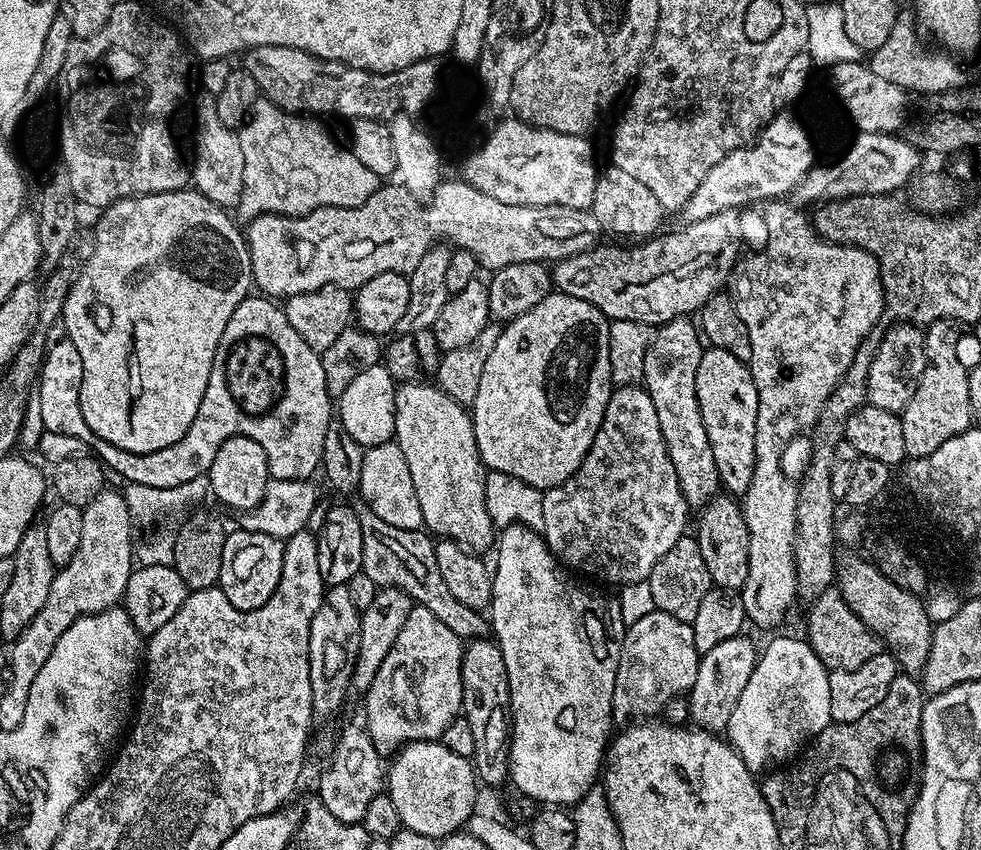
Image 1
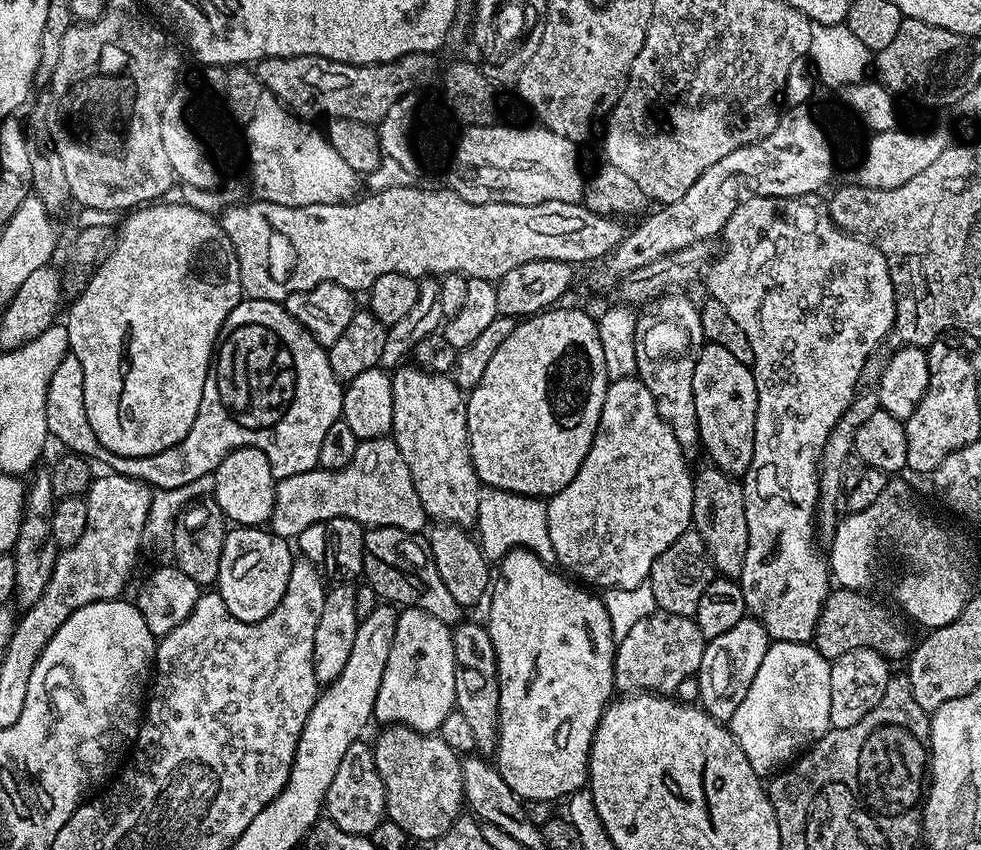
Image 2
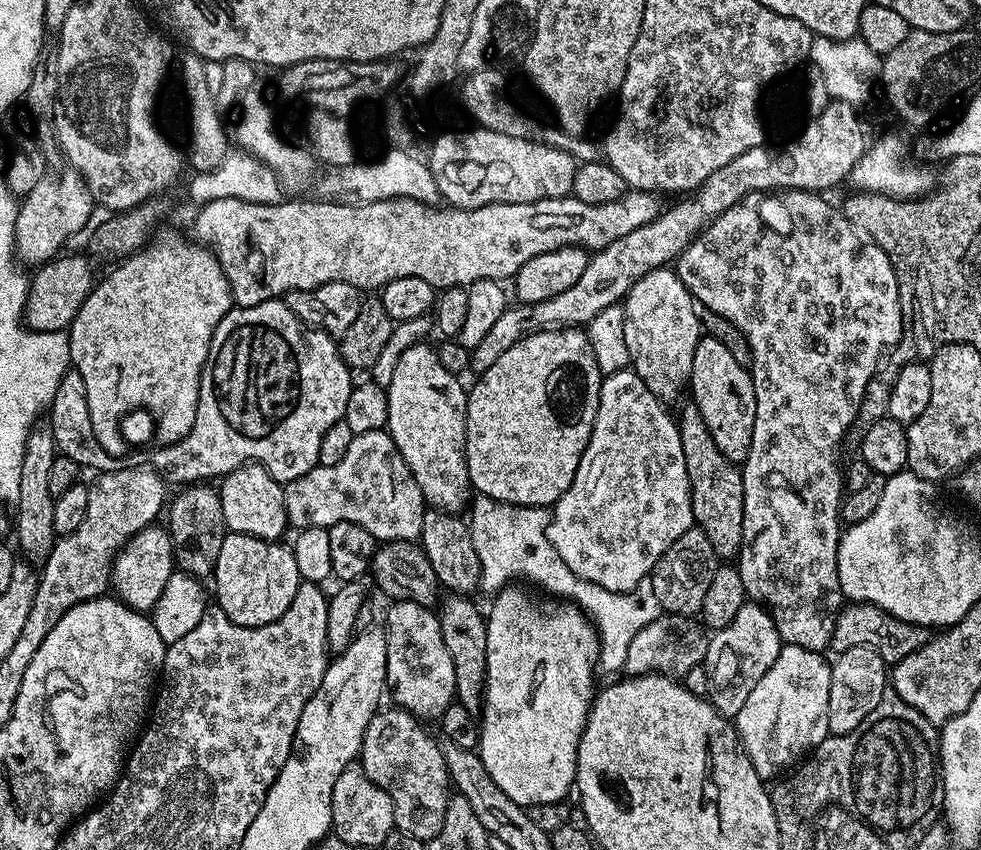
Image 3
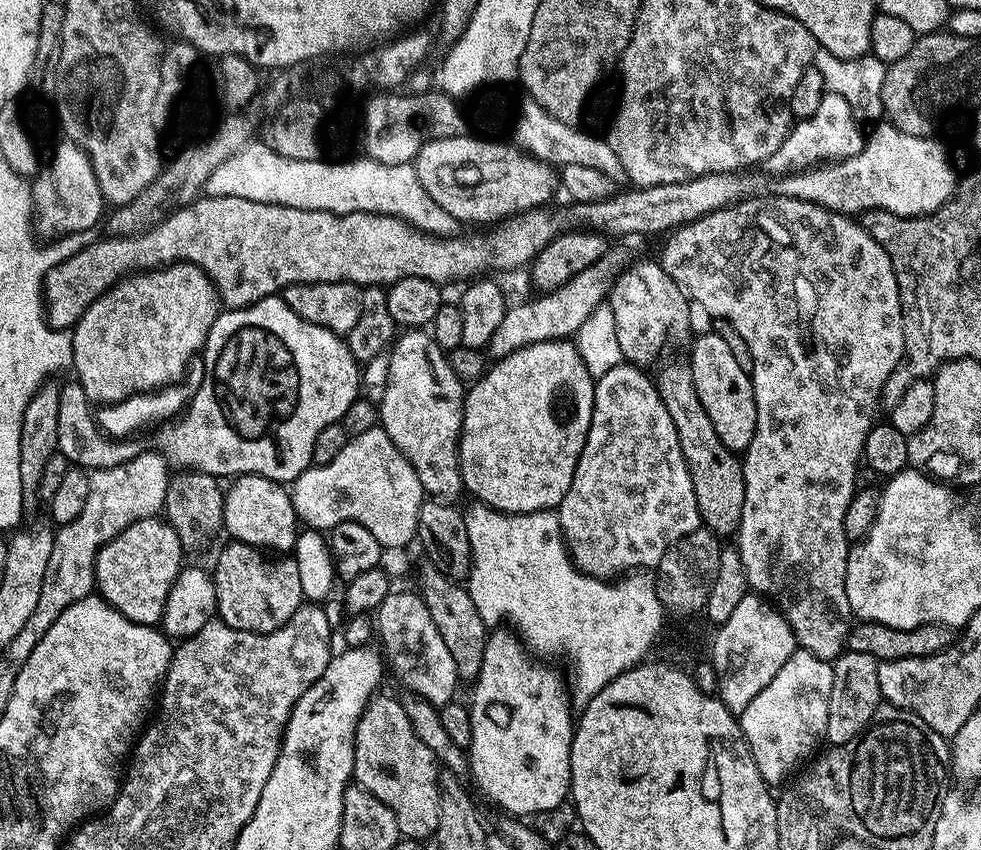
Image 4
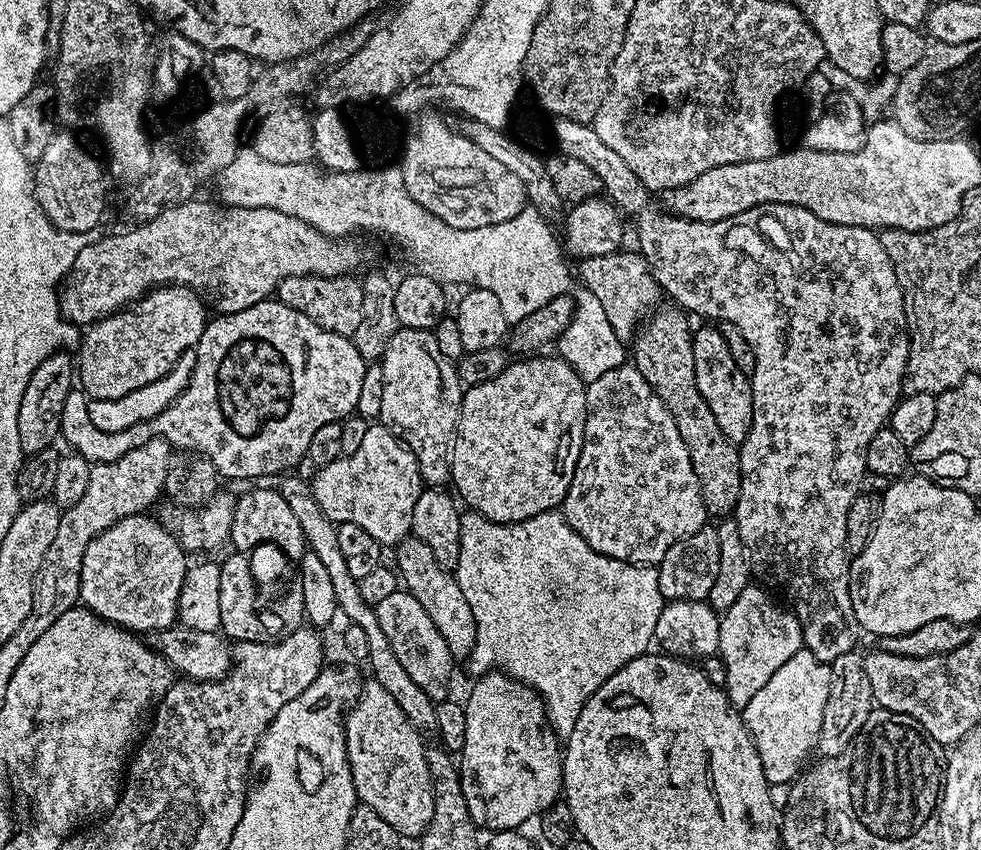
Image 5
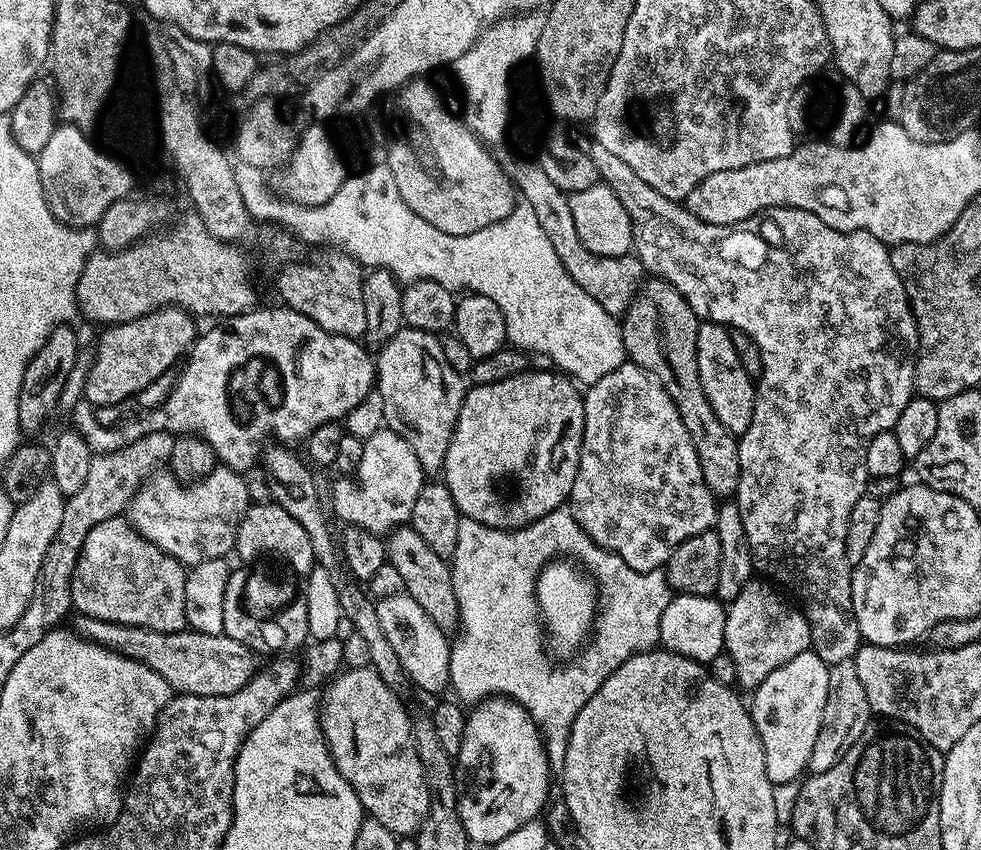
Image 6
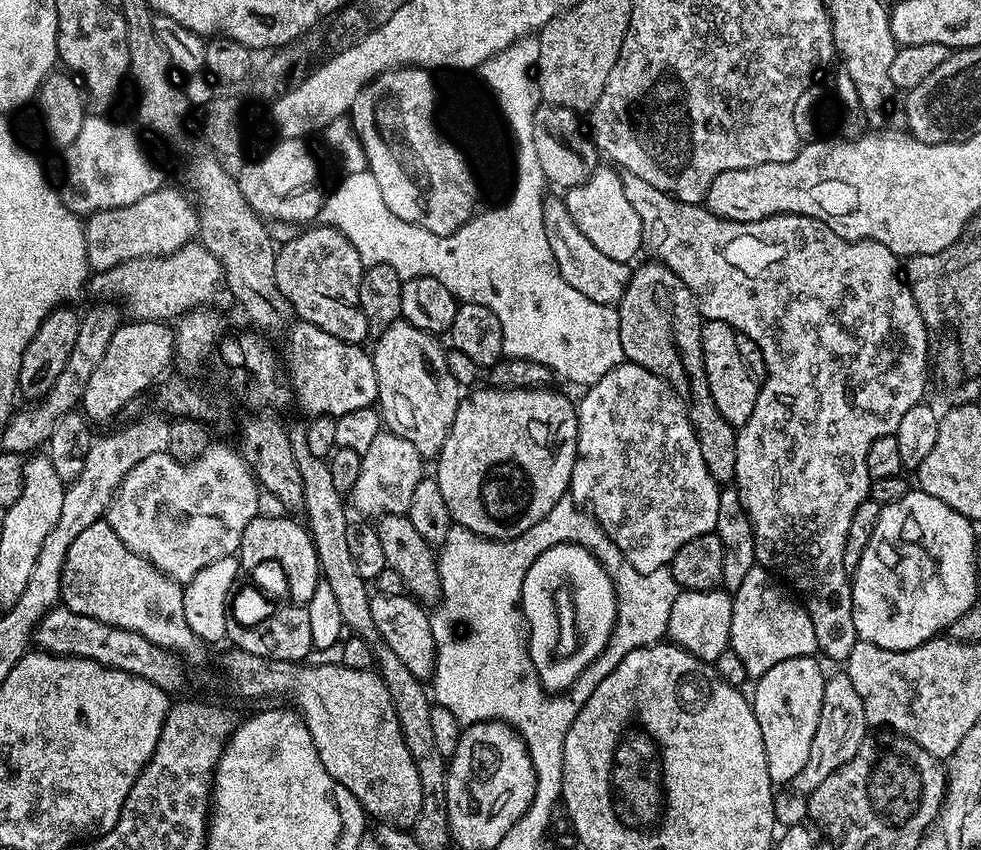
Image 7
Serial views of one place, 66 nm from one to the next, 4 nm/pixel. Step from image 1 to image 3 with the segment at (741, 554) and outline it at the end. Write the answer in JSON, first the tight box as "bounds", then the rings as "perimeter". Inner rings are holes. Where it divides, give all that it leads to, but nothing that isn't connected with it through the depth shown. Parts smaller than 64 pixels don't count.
{"bounds":[676,403,744,562],"perimeter":[[[685,403],[680,416],[676,420],[676,428],[682,438],[682,454],[686,458],[686,474],[690,478],[690,490],[692,491],[692,518],[695,527],[701,528],[710,538],[710,546],[714,546],[714,554],[724,562],[732,562],[740,555],[740,547],[744,539],[742,538],[742,518],[744,517],[744,473],[737,465],[732,464],[718,450],[714,443],[714,438],[710,438],[710,430],[706,430],[706,422],[702,419],[702,414],[698,406],[694,403]]]}

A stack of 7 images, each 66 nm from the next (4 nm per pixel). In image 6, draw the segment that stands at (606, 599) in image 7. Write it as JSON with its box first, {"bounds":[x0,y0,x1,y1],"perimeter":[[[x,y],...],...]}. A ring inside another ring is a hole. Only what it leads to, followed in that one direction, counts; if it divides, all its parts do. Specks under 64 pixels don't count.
{"bounds":[536,558,598,654],"perimeter":[[[560,558],[545,564],[536,578],[536,606],[546,621],[546,632],[562,651],[572,654],[589,639],[598,611],[598,593],[591,576],[575,563]]]}

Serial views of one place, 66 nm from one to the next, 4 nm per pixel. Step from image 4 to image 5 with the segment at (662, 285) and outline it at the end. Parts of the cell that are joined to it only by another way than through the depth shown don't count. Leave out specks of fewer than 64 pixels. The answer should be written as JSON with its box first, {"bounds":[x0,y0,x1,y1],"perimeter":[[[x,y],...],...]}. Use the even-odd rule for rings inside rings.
{"bounds":[578,250,662,341],"perimeter":[[[621,250],[610,255],[589,256],[581,259],[580,276],[578,278],[584,282],[587,293],[598,298],[602,304],[602,310],[606,313],[606,318],[610,321],[610,326],[618,338],[629,341],[637,331],[640,320],[645,319],[647,314],[660,302],[662,289],[654,275],[652,268],[646,262],[639,251]]]}

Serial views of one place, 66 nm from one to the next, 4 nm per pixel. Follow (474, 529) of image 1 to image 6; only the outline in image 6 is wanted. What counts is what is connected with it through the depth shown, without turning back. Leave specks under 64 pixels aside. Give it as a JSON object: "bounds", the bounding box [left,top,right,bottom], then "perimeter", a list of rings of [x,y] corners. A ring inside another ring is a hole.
{"bounds":[374,326,465,474],"perimeter":[[[405,326],[398,334],[394,334],[394,338],[390,338],[390,342],[383,344],[379,352],[380,357],[377,355],[374,363],[376,384],[382,394],[382,402],[386,402],[385,425],[402,438],[406,438],[410,450],[418,454],[418,462],[425,474],[439,473],[443,469],[446,450],[450,446],[452,431],[456,429],[456,419],[464,401],[465,377],[456,372],[450,362],[446,362],[446,354],[442,354],[440,340],[431,332]]]}

